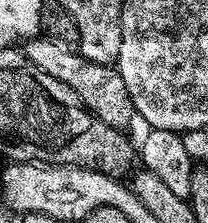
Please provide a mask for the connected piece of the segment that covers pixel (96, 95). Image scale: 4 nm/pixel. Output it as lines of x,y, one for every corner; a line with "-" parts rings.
45,36
29,39
25,43
24,53
26,59
32,64
36,64
36,68
40,68
40,72
48,72
48,76
56,76
56,80
68,84
68,88
72,88
72,92
76,92
76,96
82,101
83,106
104,124
125,131
126,125
132,120
135,121
134,105
128,96
128,88
124,88
124,80
118,75
114,66
96,64
67,43

